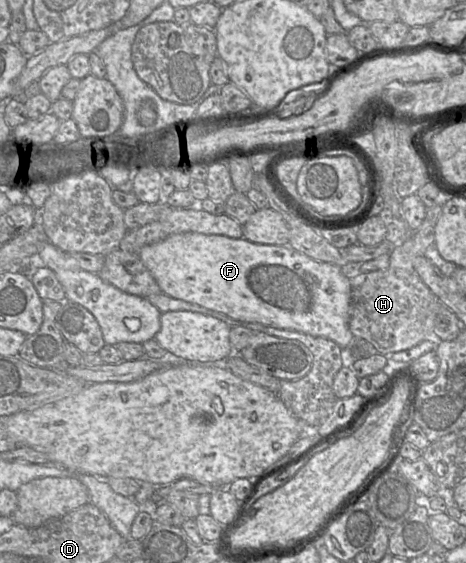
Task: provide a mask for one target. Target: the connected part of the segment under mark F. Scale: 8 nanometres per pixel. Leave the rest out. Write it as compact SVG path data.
M187 232L173 234L160 242L146 245L138 256L162 293L174 299L226 314L237 321L325 337L342 349L348 347L354 339L349 328L350 279L340 267L312 259L290 246L255 244L245 238Z

